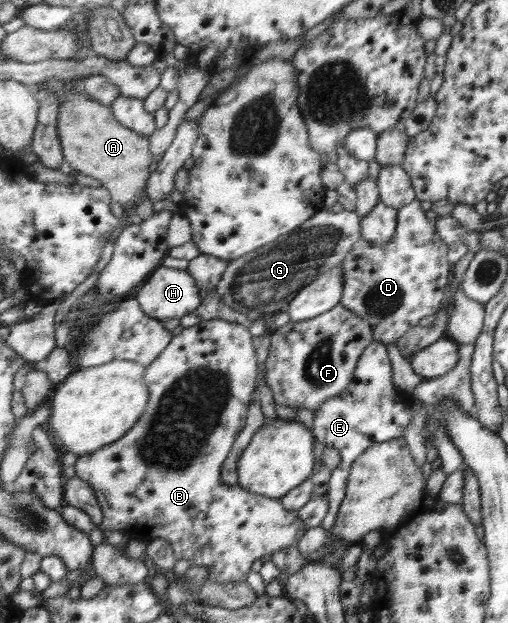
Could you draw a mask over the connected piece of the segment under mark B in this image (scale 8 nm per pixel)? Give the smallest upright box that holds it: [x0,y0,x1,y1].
[75,319,309,583]

